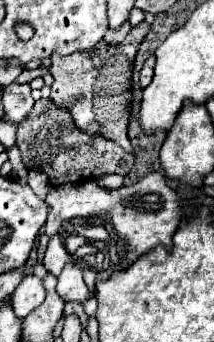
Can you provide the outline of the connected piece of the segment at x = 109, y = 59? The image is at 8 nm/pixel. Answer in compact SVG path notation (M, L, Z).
M142 20L138 26L134 26L128 36L120 44L108 44L100 40L94 50L86 52L74 52L70 56L54 54L50 60L50 74L54 78L52 82L52 102L70 110L76 126L86 134L100 134L108 140L114 140L124 150L132 152L130 140L128 140L128 118L130 118L130 88L132 88L132 66L134 56L148 34L150 26L146 20Z

